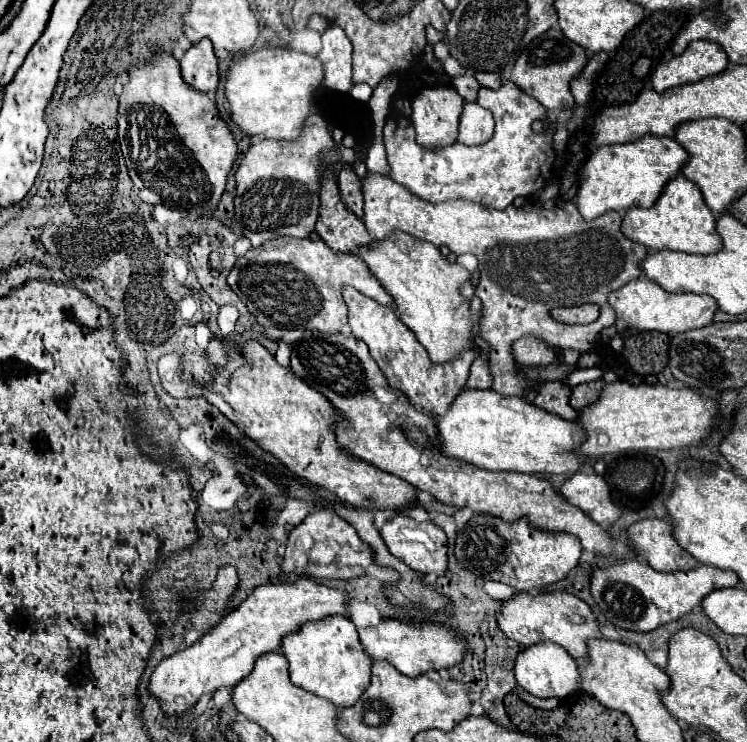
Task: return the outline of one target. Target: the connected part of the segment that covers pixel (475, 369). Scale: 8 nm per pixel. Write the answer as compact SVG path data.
M480 353L470 369L470 377L466 381L468 389L488 389L492 387L492 377L490 377L490 367L488 367L488 357L486 353Z

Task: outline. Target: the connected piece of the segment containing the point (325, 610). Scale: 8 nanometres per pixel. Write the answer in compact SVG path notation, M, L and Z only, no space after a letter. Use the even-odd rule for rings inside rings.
M298 579L296 583L260 585L246 601L232 609L194 645L162 659L152 673L150 693L160 699L166 715L182 713L194 707L204 693L214 693L220 687L232 687L248 677L260 655L278 651L282 647L284 635L296 631L306 621L320 621L332 613L348 615L344 593L338 589L318 585L310 579Z

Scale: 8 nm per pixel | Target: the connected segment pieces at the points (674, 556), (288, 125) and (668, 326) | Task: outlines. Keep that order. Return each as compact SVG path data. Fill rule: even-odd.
M642 519L628 529L630 545L636 549L640 557L644 557L656 571L684 571L698 567L698 561L678 545L678 541L672 535L672 523L664 519Z
M260 49L254 53L246 53L242 59L234 61L228 71L226 97L232 105L230 113L236 125L248 135L264 135L266 139L298 139L306 117L314 107L314 97L324 85L324 69L318 57L310 57L306 53L298 53L292 49Z
M646 277L632 279L622 289L612 291L612 295L608 295L608 301L616 311L616 331L620 335L630 335L636 331L660 331L660 333L690 331L696 327L710 325L714 313L718 311L718 303L708 295L668 293L658 283Z

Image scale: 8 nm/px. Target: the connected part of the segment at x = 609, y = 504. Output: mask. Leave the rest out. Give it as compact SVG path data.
M576 473L568 477L560 493L602 527L610 527L622 515L622 509L610 497L608 483L596 473Z

